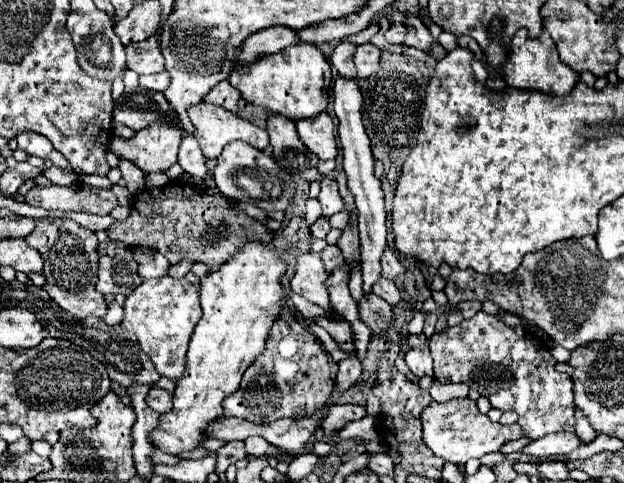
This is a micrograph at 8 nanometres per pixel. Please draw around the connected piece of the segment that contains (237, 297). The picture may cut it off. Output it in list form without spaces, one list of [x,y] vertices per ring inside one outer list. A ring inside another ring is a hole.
[[[250,242],[238,248],[238,252],[234,252],[232,258],[226,260],[216,272],[208,272],[204,278],[200,278],[200,300],[202,300],[204,314],[190,338],[190,348],[186,354],[186,372],[176,382],[174,408],[160,416],[160,424],[150,436],[152,444],[158,446],[162,452],[178,456],[180,452],[188,452],[196,448],[206,438],[204,428],[208,426],[208,422],[222,416],[222,400],[238,390],[246,368],[256,360],[258,354],[264,352],[270,326],[278,318],[280,310],[286,308],[288,294],[280,282],[284,274],[286,274],[286,260],[280,258],[278,250],[272,244]]]

